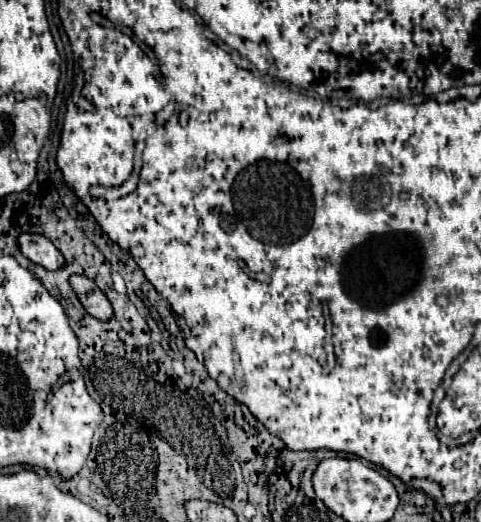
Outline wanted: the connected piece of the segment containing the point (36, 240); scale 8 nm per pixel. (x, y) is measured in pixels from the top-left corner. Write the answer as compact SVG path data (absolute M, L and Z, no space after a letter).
M23 233L19 237L19 247L21 253L37 263L43 265L45 269L61 269L65 265L65 257L59 253L59 249L43 235L35 235L35 233Z

